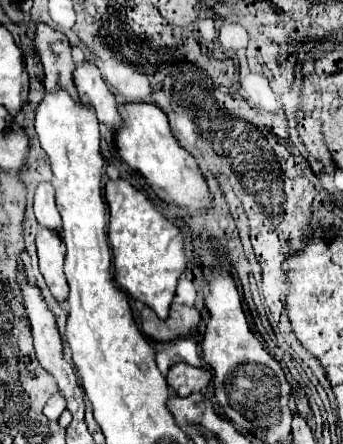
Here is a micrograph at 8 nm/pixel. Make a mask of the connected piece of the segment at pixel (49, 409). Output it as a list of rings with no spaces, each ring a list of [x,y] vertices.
[[[56,393],[56,395],[52,395],[52,397],[48,399],[48,403],[44,405],[44,415],[46,415],[50,421],[58,421],[58,417],[62,415],[64,409],[66,409],[66,401],[64,401],[64,397],[62,397],[60,393]]]

